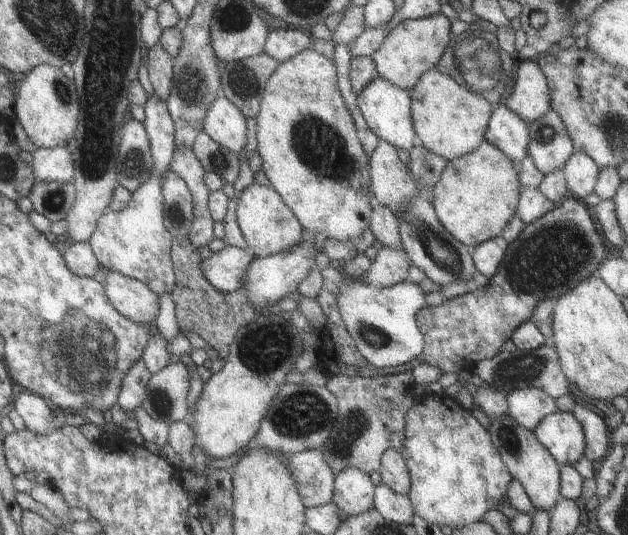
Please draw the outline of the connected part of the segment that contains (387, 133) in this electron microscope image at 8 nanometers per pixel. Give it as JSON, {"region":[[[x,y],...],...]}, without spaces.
{"region":[[[381,77],[374,78],[367,86],[356,92],[356,106],[377,140],[388,142],[395,148],[409,150],[417,144],[410,119],[410,91],[393,86]]]}

